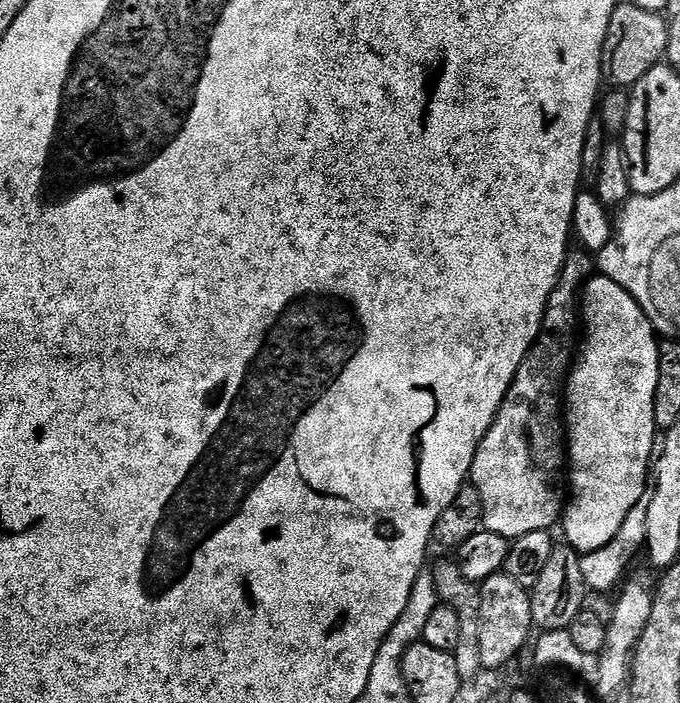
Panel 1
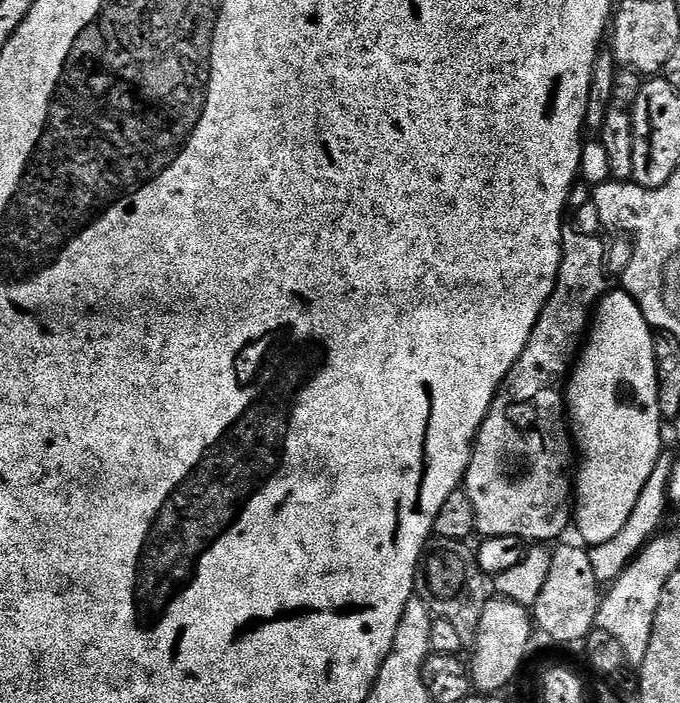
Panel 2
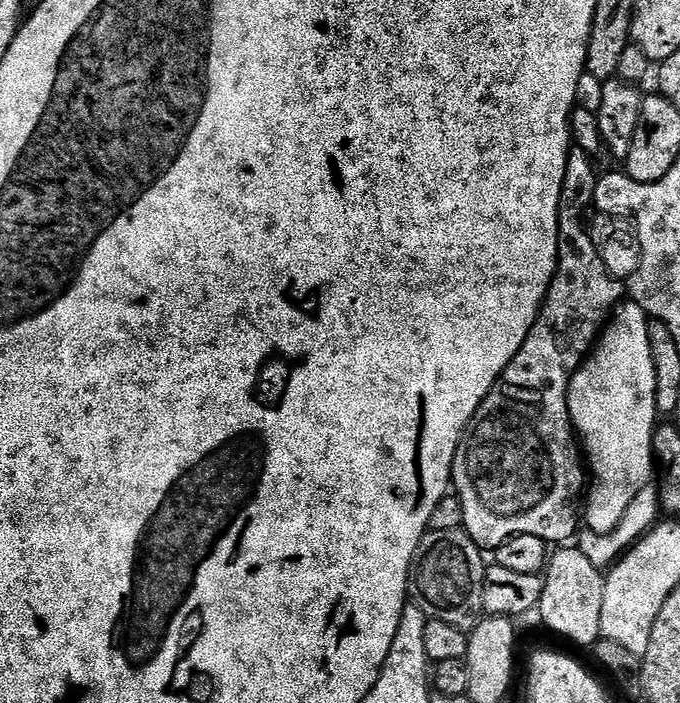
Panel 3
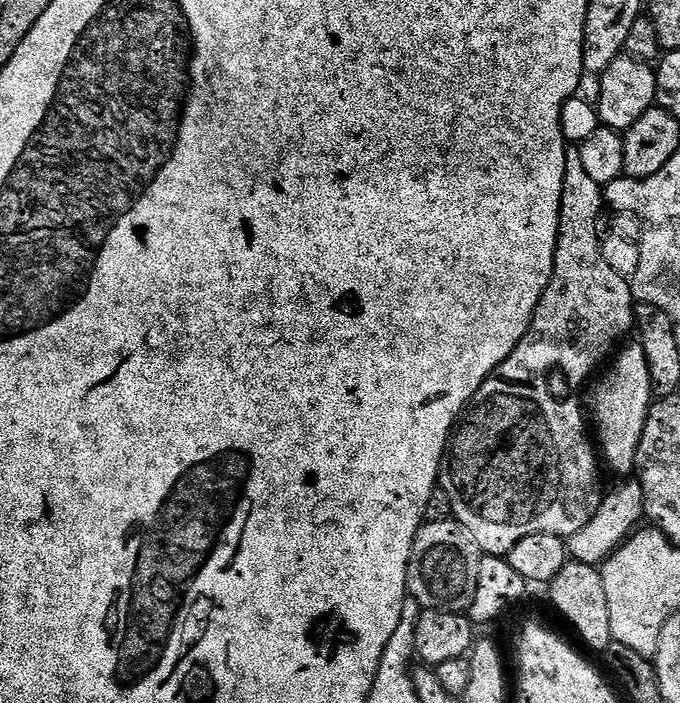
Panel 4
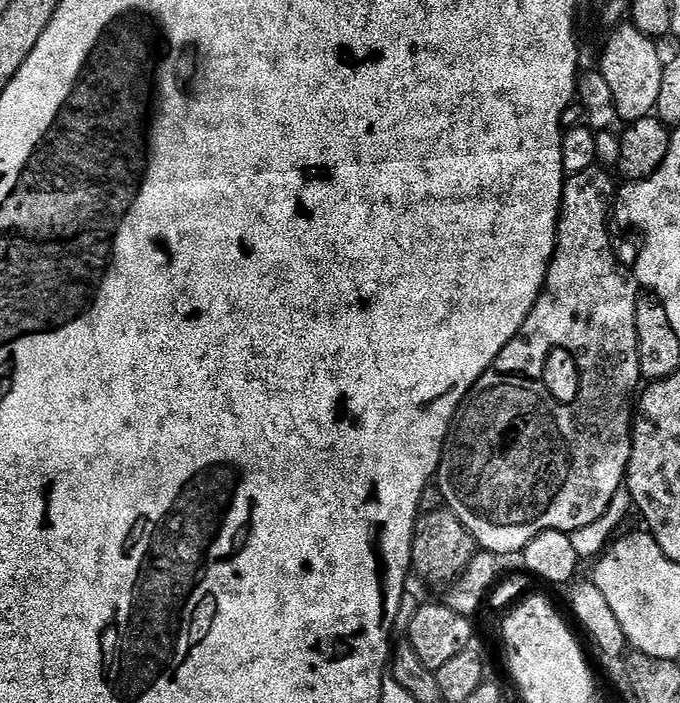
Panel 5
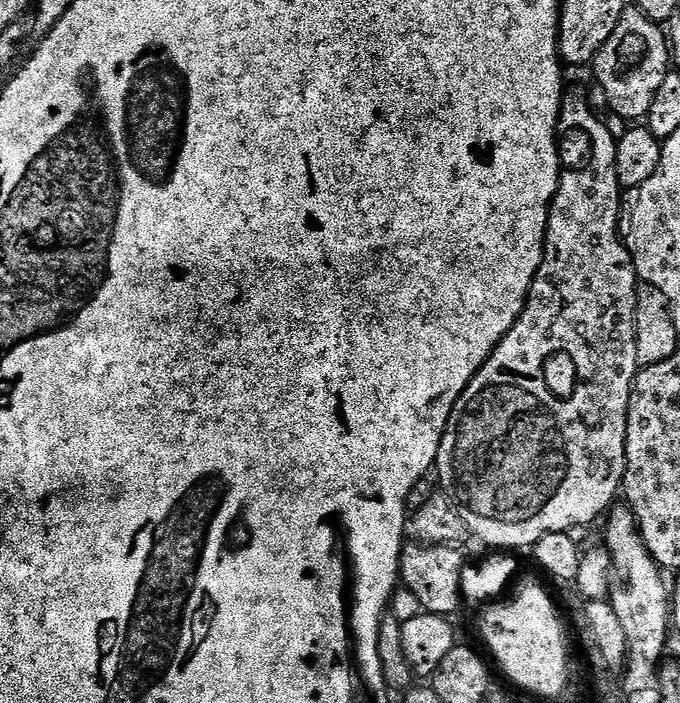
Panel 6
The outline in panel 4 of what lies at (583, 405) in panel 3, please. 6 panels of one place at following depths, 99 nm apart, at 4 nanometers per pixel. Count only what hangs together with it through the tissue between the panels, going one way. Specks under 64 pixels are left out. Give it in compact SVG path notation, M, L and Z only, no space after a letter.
M632 342L629 348L621 347L603 372L591 385L593 388L590 420L594 425L595 435L598 437L598 452L603 463L607 467L609 464L620 475L620 478L628 478L636 471L638 442L642 442L642 430L646 426L648 409L654 403L650 370L646 366L646 354L640 343Z

